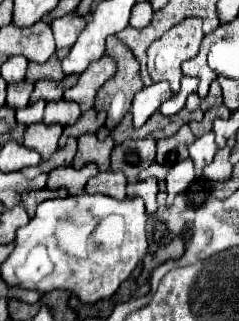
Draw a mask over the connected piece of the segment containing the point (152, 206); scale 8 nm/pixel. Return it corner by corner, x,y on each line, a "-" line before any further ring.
155,178
131,182
131,184
127,186
127,198
143,198
143,200
145,200
147,214
153,214
153,212
157,210
155,196
157,196
157,180
155,180

